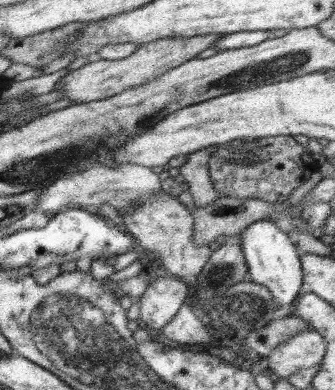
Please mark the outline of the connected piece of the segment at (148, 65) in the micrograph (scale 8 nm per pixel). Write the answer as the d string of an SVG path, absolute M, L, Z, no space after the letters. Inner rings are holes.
M215 34L196 35L190 38L168 37L138 45L134 54L124 60L101 59L89 62L86 66L72 70L61 78L64 81L64 96L61 99L68 98L78 103L89 103L107 99L132 87L148 84L156 77L164 75L169 69L194 59L198 53L210 48L220 37L221 35Z

